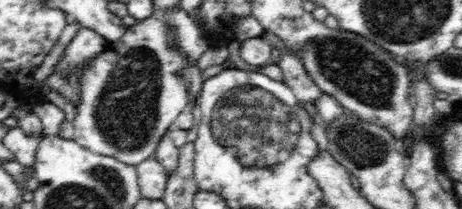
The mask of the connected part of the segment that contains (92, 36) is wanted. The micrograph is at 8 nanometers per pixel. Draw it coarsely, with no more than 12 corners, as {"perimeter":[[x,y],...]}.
{"perimeter":[[81,27],[55,68],[68,78],[107,46],[95,30]]}

